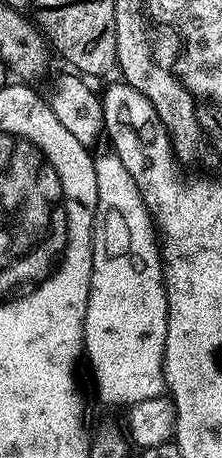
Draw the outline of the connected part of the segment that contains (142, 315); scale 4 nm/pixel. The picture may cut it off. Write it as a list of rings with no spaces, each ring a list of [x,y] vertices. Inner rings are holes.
[[[113,153],[99,154],[94,168],[98,200],[92,277],[84,321],[84,355],[87,360],[90,358],[90,371],[99,397],[125,408],[167,390],[166,281],[162,277],[160,239],[132,173],[124,169],[124,161]]]

